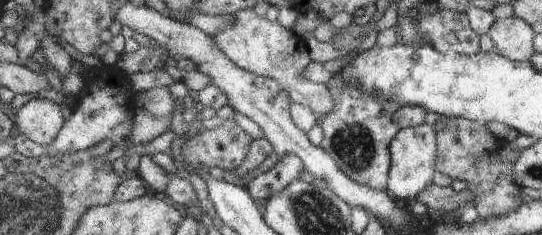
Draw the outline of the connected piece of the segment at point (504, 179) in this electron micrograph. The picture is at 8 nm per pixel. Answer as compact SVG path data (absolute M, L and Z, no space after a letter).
M462 118L438 119L432 125L435 135L435 171L451 180L464 181L469 196L474 195L472 206L479 217L500 217L515 211L522 201L520 188L511 178L510 168L518 159L521 149L492 136L484 124Z

